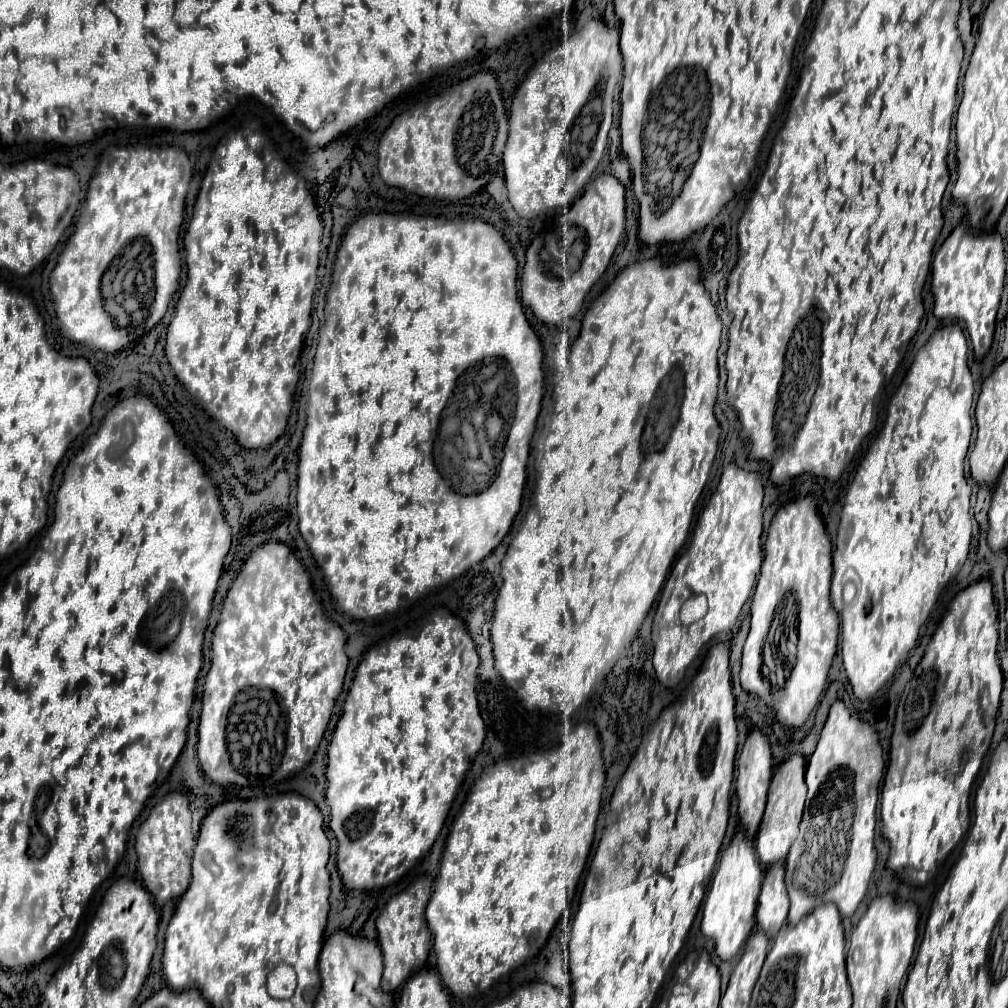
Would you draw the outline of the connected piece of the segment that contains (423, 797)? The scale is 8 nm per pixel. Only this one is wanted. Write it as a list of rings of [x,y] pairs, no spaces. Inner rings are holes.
[[[438,609],[434,611],[424,625],[418,629],[418,633],[400,633],[394,637],[394,641],[384,641],[382,645],[370,647],[364,653],[364,659],[360,661],[358,669],[356,669],[356,677],[354,683],[348,691],[344,709],[342,709],[342,717],[336,725],[336,731],[332,735],[330,747],[328,747],[328,767],[326,767],[326,779],[328,779],[328,787],[326,787],[326,803],[330,805],[332,813],[330,813],[330,829],[334,831],[336,839],[338,839],[338,871],[342,877],[342,883],[352,889],[352,891],[372,891],[372,889],[384,889],[388,885],[392,885],[394,881],[398,881],[400,877],[404,877],[416,863],[422,863],[446,817],[450,811],[450,805],[458,793],[460,783],[464,781],[464,773],[470,767],[470,763],[474,761],[476,753],[480,751],[484,737],[486,737],[486,727],[484,721],[480,717],[480,709],[478,709],[478,699],[476,699],[476,669],[478,669],[478,653],[474,647],[474,641],[470,639],[464,623],[450,615],[446,609]]]

